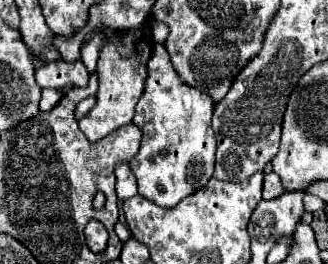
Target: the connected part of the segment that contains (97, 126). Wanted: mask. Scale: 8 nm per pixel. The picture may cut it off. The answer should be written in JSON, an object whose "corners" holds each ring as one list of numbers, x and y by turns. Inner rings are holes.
{"corners":[[148,23,134,31,104,31,110,37,110,43,102,47,100,59,98,59,98,77,100,77,100,89,96,93,96,105,88,115,84,115,78,125,82,133,90,141,98,141,106,137,108,133,120,129,122,125,128,125,134,117,136,101,142,95,144,79,146,79,146,63,152,53,152,39,150,39,150,27]]}

